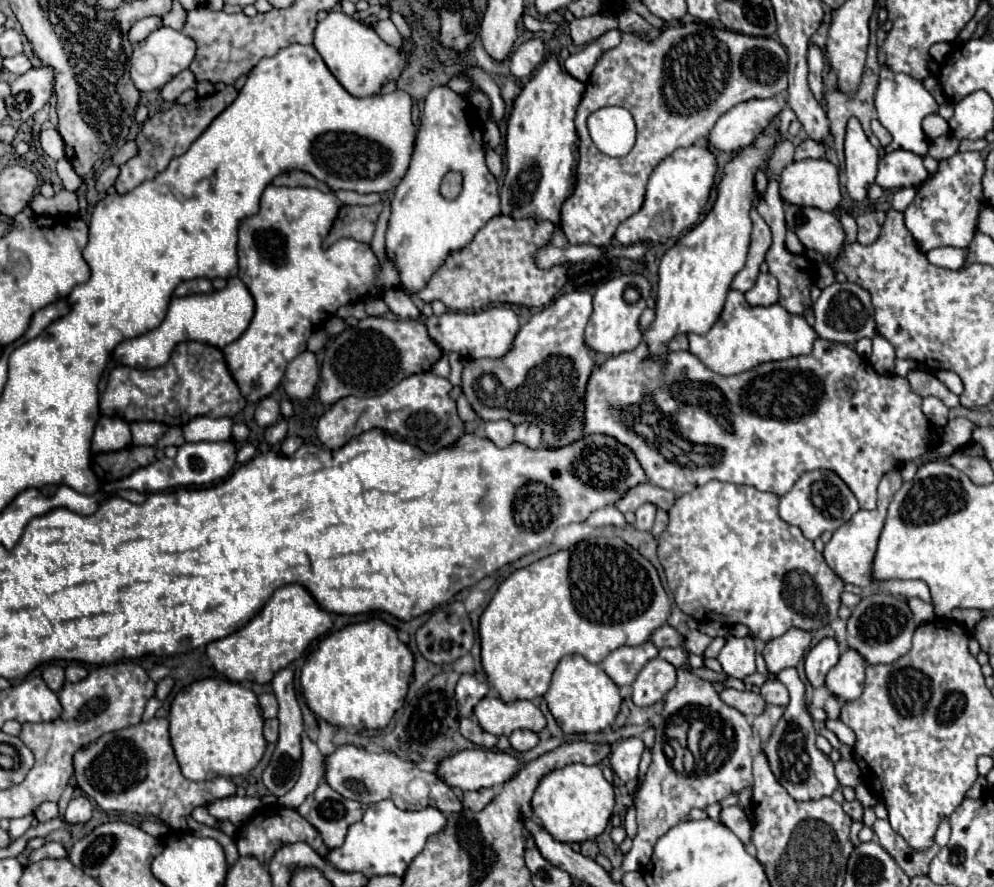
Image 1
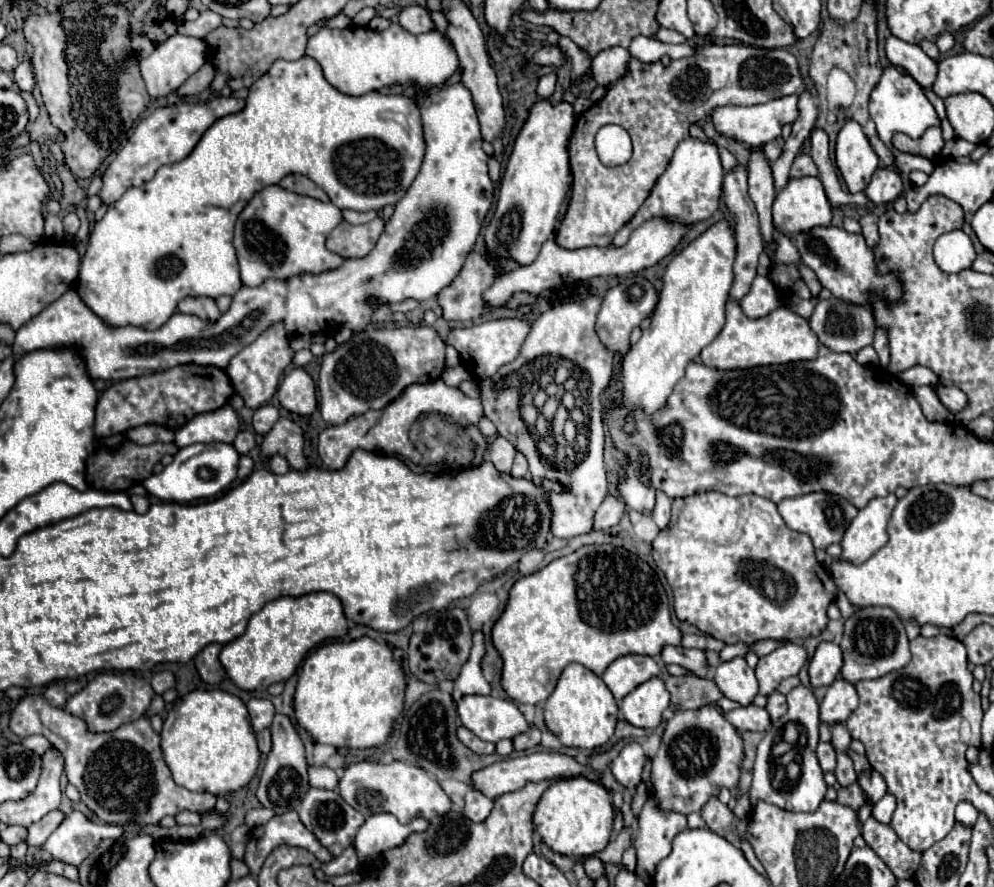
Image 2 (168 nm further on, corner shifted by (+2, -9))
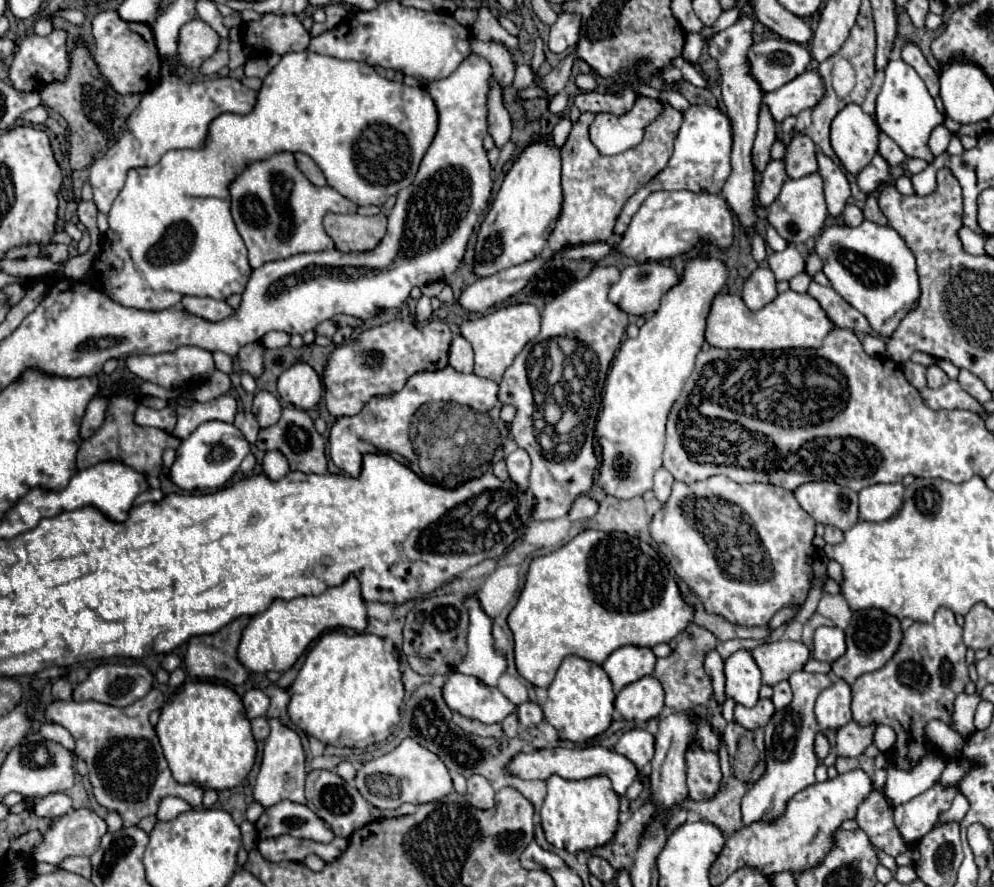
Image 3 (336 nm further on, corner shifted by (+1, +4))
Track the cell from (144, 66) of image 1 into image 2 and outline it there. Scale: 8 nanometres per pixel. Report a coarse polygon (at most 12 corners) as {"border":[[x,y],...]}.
{"border":[[174,35],[140,61],[150,97],[176,91],[206,63],[202,39]]}

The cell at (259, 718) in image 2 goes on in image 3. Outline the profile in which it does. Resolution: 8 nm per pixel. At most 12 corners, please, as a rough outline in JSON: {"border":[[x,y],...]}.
{"border":[[261,690],[243,696],[247,718],[265,716],[269,696]]}

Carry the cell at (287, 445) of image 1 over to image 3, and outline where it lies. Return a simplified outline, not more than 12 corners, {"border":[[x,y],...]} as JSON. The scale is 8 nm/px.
{"border":[[267,452],[263,472],[279,480],[289,472],[281,452]]}

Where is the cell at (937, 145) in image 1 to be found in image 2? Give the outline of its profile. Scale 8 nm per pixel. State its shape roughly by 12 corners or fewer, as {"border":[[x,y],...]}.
{"border":[[952,139],[944,145],[944,157],[970,155],[978,145]]}

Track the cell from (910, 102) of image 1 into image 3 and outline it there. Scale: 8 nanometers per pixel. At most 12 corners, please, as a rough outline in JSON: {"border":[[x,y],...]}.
{"border":[[897,56],[875,120],[907,158],[931,162],[927,138],[945,114]]}

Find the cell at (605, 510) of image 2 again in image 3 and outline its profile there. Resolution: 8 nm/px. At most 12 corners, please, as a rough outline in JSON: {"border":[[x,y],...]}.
{"border":[[579,496],[569,520],[589,520],[597,514],[599,502]]}

